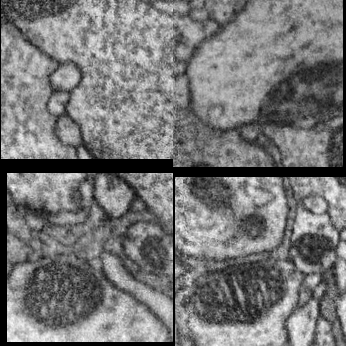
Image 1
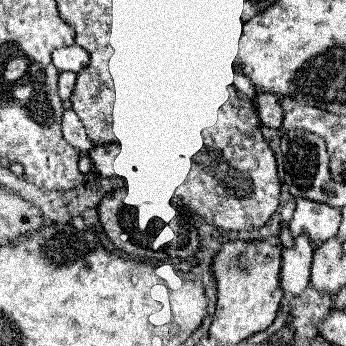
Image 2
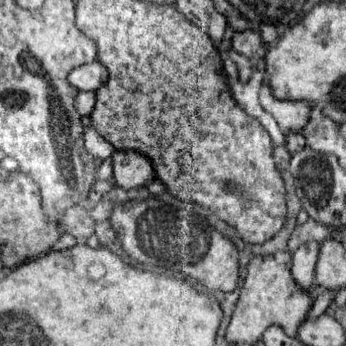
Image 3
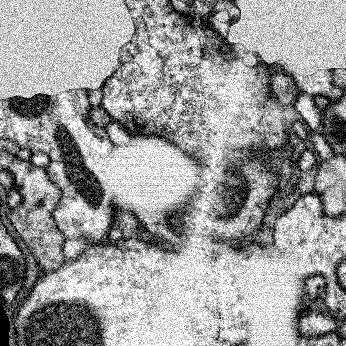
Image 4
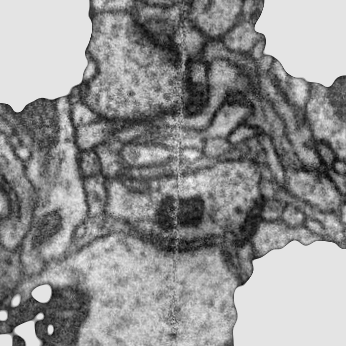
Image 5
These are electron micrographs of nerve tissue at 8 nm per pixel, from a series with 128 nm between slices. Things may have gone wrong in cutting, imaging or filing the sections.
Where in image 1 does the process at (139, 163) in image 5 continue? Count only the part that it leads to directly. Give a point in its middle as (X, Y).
(115, 196)

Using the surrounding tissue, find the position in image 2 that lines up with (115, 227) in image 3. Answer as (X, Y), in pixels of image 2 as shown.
(104, 209)

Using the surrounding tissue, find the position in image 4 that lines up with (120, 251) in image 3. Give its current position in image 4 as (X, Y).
(146, 243)

